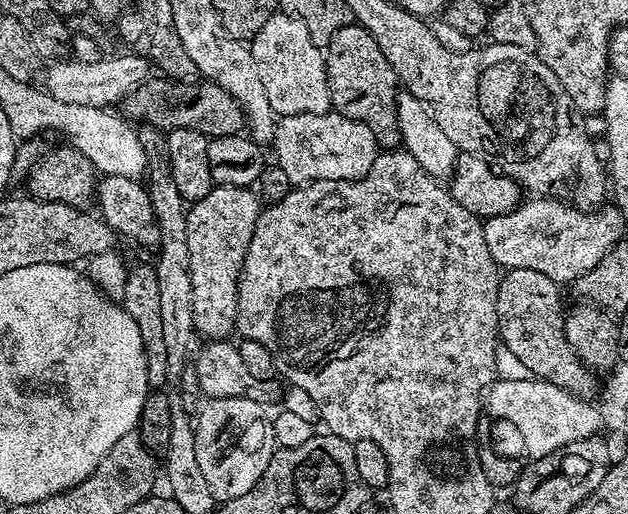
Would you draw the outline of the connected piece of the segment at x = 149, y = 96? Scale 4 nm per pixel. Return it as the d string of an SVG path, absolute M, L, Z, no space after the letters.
M150 78L142 82L135 91L127 94L119 104L120 111L130 121L142 120L153 128L162 128L165 134L184 128L196 128L207 137L236 136L245 128L245 116L241 107L217 84L208 82L186 82L168 78Z

